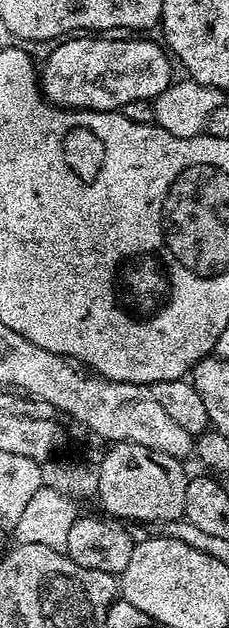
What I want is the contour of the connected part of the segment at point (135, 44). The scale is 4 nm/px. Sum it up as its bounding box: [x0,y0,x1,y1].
[39,37,174,111]

